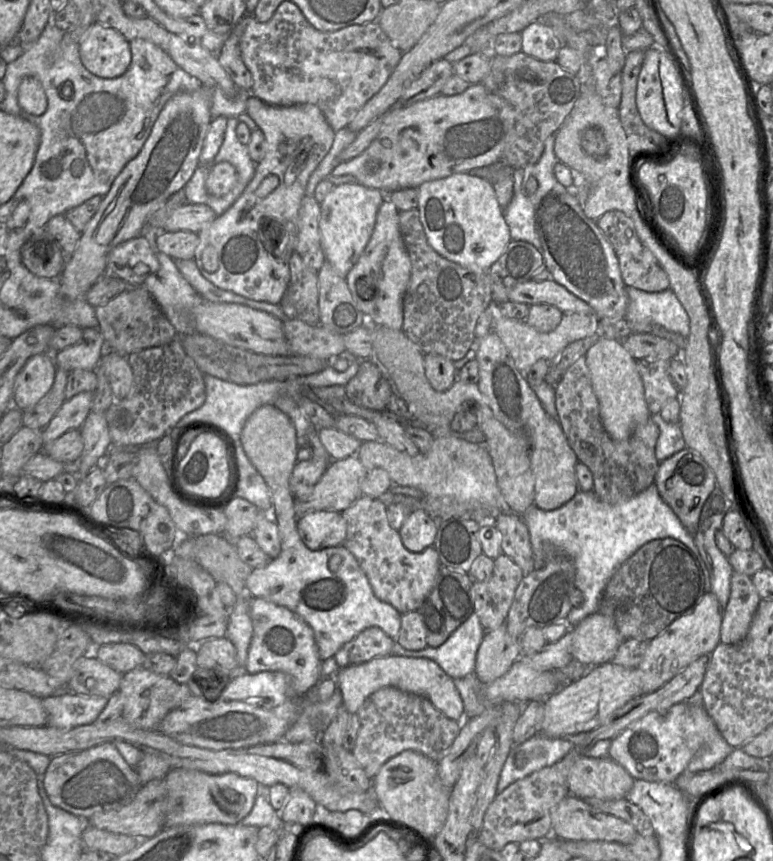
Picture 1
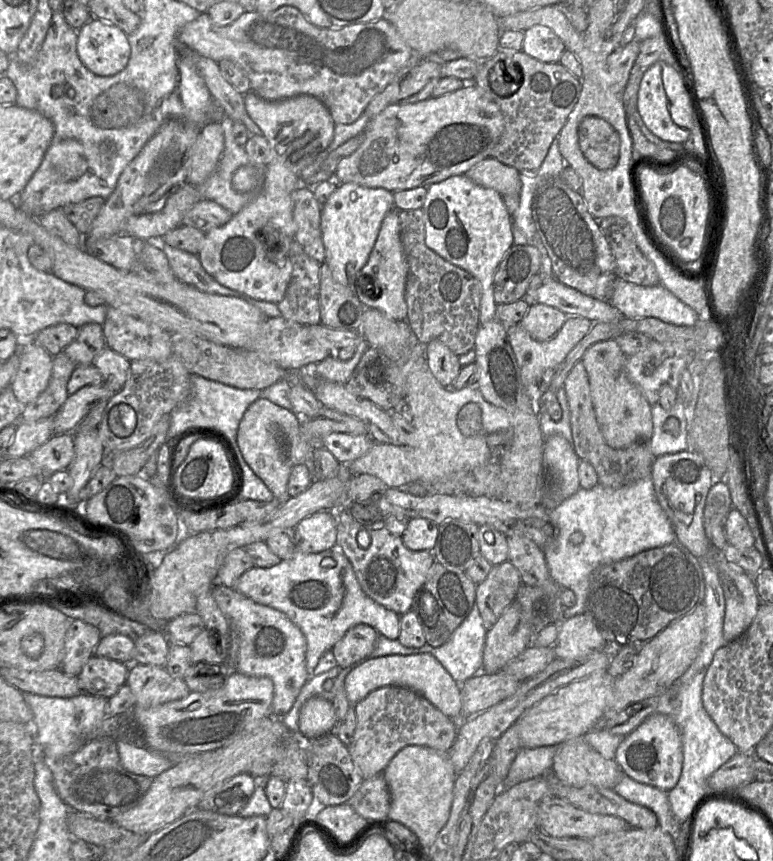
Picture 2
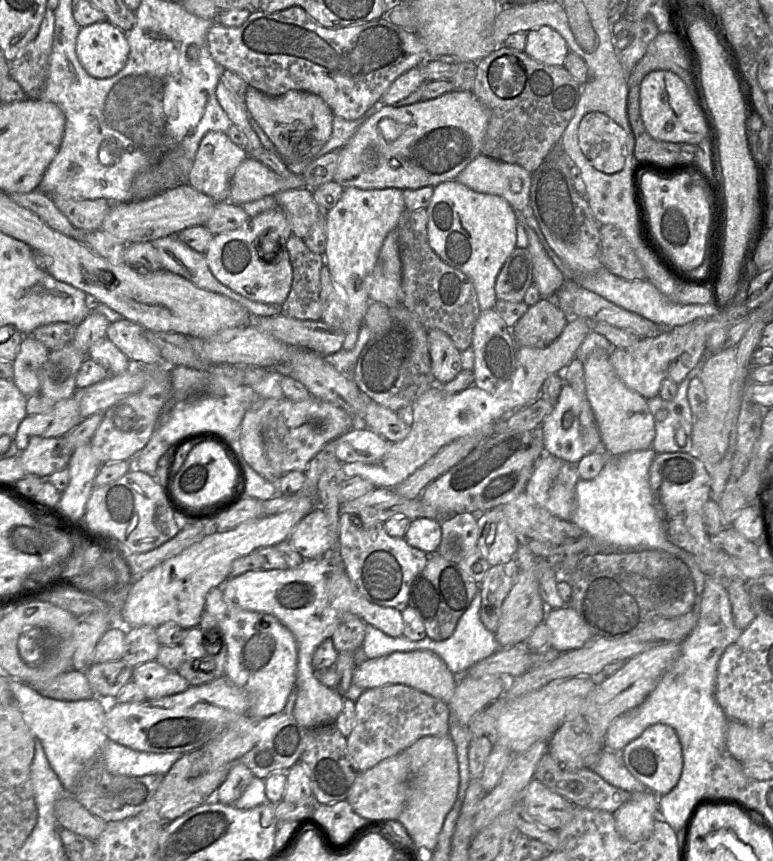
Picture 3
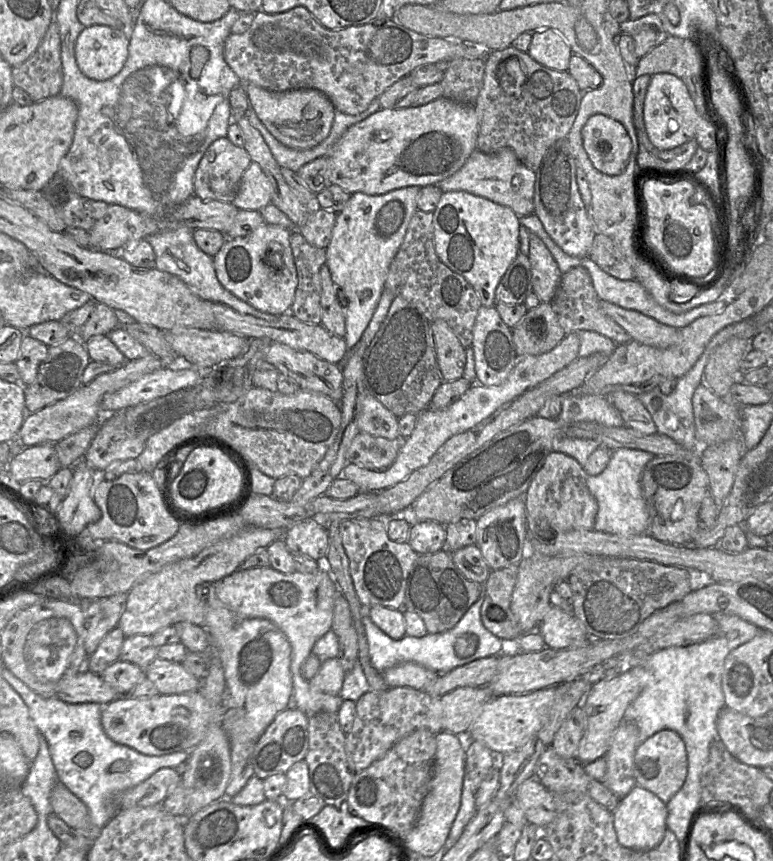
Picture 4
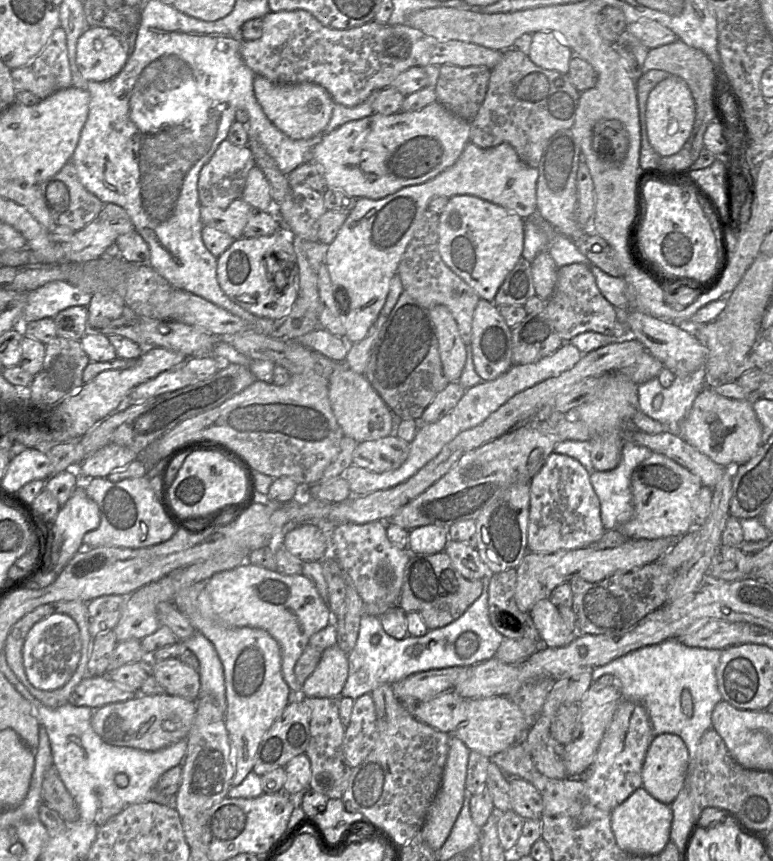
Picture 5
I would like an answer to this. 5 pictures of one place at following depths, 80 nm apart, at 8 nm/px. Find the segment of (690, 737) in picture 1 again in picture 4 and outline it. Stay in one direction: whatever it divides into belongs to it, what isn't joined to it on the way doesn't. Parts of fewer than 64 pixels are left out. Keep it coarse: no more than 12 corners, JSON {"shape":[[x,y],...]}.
{"shape":[[660,730],[636,748],[637,786],[669,802],[683,786],[686,746]]}

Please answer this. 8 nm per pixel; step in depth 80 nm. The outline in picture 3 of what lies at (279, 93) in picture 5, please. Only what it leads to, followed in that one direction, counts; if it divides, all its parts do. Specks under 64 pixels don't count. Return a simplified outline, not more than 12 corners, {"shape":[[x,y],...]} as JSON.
{"shape":[[249,86],[248,113],[285,163],[310,159],[335,115],[316,94]]}

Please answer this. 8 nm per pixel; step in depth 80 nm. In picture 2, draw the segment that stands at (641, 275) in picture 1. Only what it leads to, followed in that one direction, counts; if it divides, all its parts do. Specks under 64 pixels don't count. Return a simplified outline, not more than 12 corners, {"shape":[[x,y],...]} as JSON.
{"shape":[[618,216],[599,220],[617,278],[660,285],[654,264]]}

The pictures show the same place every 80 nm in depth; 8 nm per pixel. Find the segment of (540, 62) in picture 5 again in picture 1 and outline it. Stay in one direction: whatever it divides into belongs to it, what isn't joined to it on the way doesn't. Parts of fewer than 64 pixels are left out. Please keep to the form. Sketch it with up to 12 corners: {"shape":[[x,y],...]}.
{"shape":[[536,20],[522,32],[522,52],[556,61],[562,39]]}

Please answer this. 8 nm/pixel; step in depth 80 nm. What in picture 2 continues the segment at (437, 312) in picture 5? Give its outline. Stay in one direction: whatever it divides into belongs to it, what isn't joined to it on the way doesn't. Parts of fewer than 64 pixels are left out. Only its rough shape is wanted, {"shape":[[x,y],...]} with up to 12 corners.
{"shape":[[444,343],[425,346],[429,368],[441,386],[448,388],[461,364]]}

